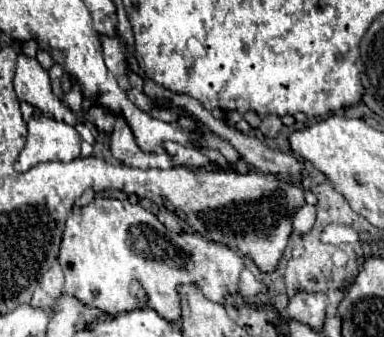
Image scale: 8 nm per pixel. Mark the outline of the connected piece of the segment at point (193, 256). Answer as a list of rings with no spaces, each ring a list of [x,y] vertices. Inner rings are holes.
[[[98,197],[86,207],[72,207],[62,233],[58,261],[66,275],[64,293],[74,295],[84,305],[100,307],[108,313],[150,307],[168,321],[180,319],[178,285],[198,283],[208,299],[224,303],[226,293],[238,291],[238,277],[244,269],[240,253],[230,247],[198,233],[176,235],[140,205],[106,197]],[[132,281],[140,281],[146,289],[148,299],[144,303],[130,295]]]

